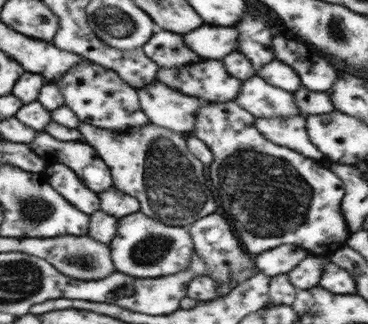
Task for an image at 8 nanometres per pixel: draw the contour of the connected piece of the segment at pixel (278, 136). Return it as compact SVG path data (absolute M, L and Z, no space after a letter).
M273 117L273 119L255 119L255 127L271 141L283 147L289 147L311 159L325 159L325 155L309 141L305 117Z

